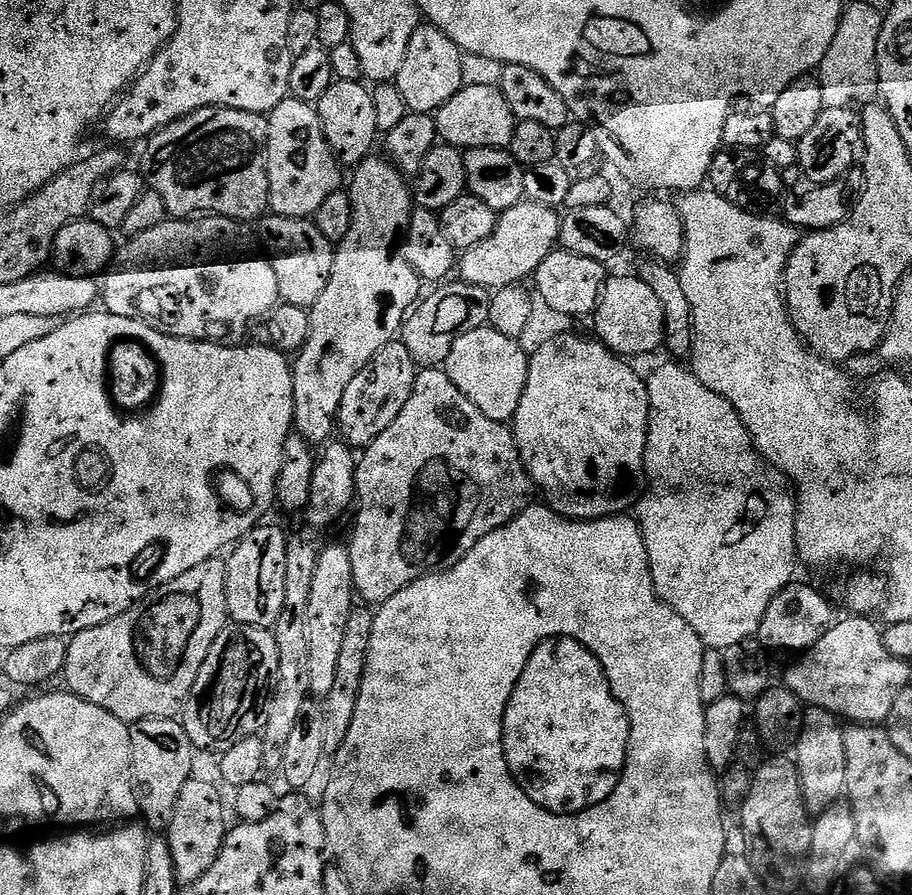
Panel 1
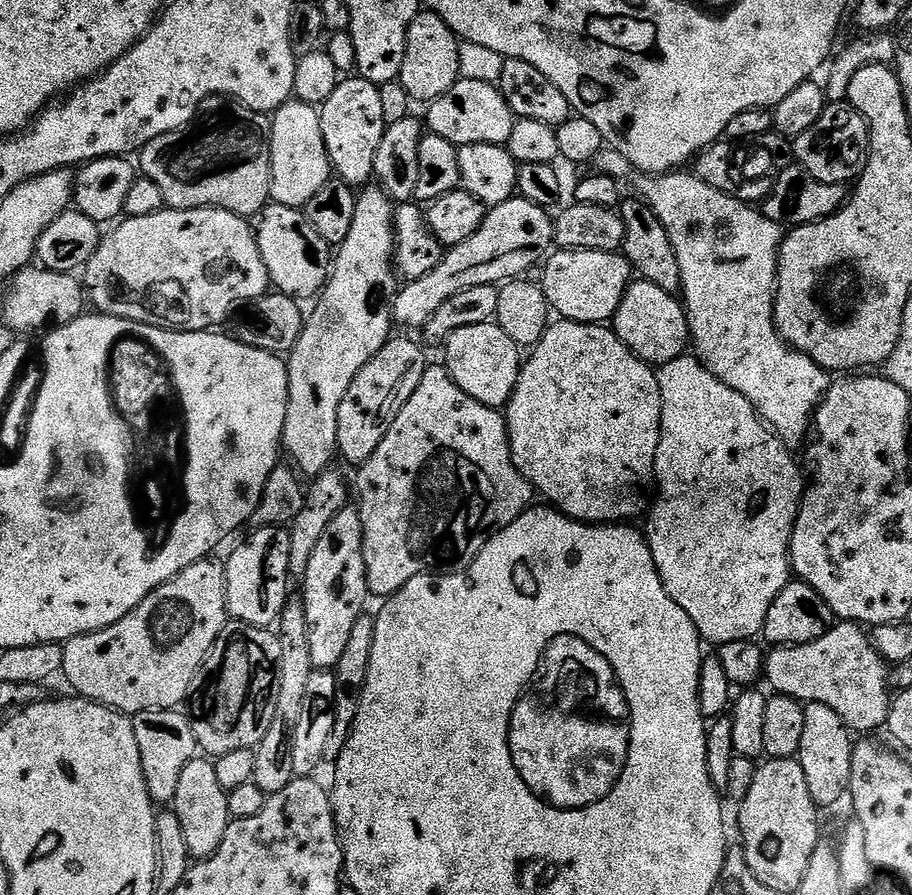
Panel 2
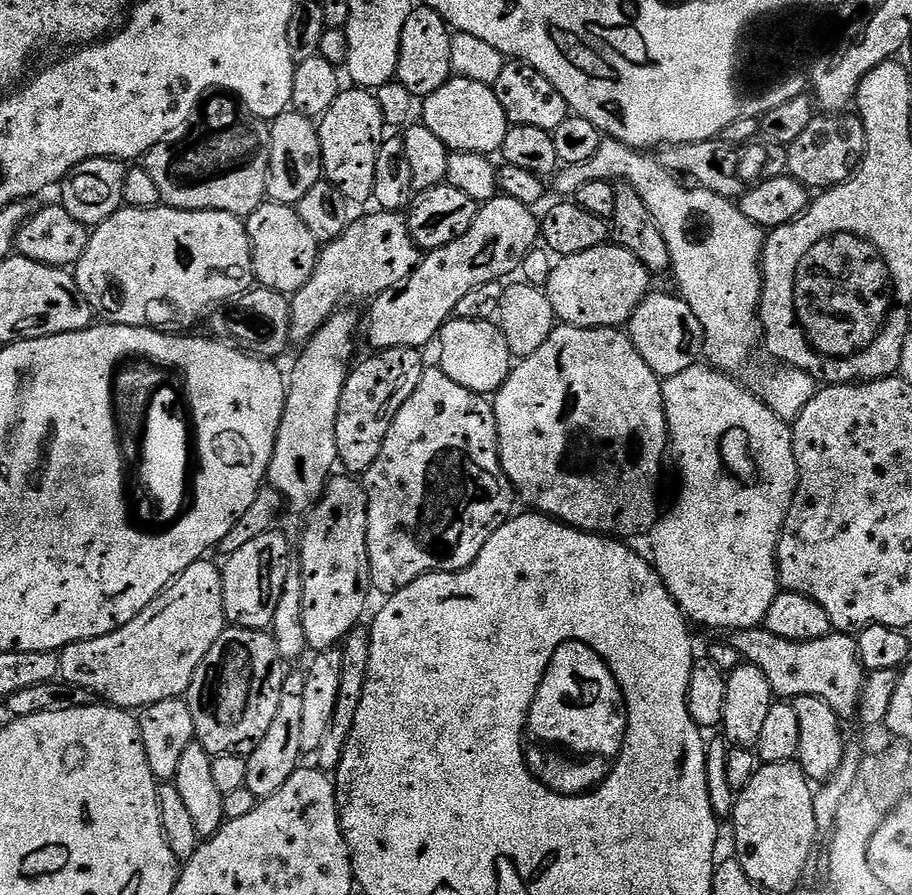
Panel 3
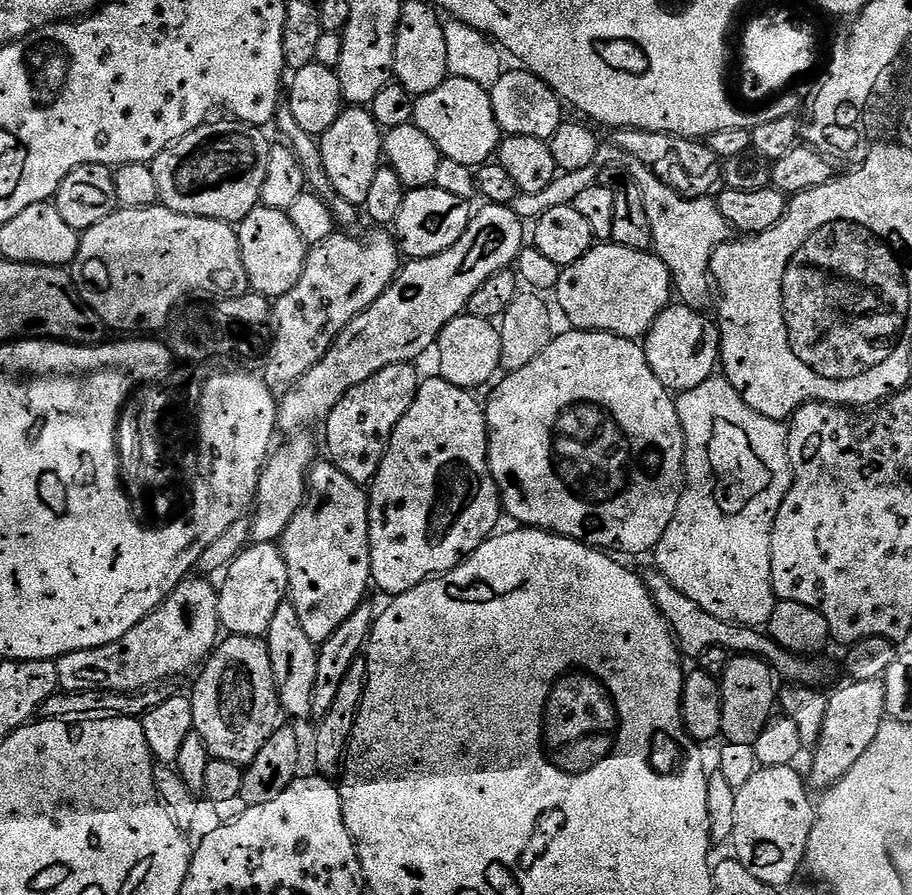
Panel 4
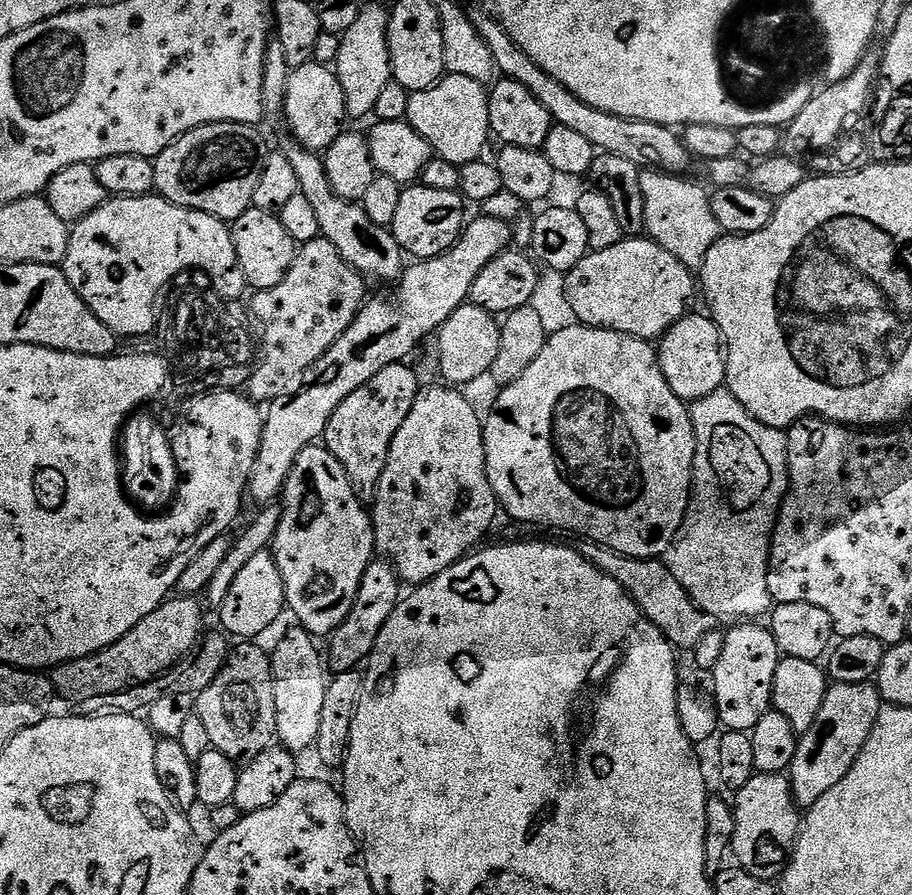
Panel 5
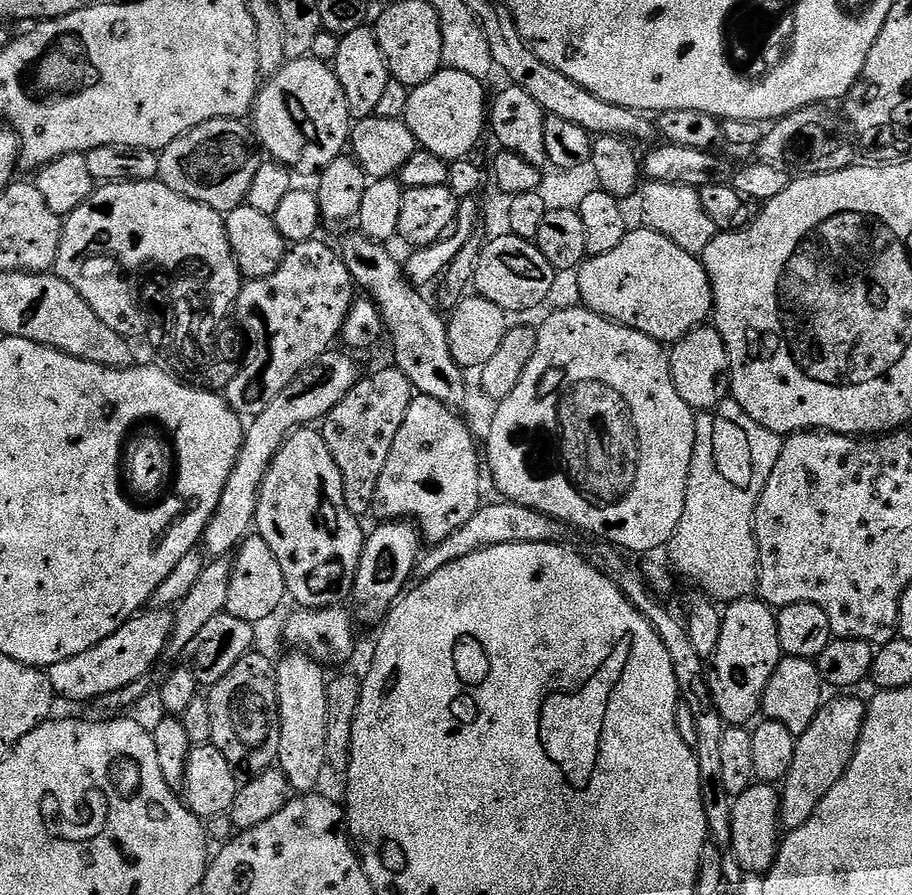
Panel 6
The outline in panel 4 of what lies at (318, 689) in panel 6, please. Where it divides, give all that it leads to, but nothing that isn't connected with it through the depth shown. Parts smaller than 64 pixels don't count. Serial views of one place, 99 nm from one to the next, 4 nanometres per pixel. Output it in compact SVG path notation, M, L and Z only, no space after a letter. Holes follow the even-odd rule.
M291 602L281 604L274 614L266 633L270 662L276 679L276 690L280 693L280 706L292 716L312 716L314 684L318 678L317 645L300 625L298 610Z

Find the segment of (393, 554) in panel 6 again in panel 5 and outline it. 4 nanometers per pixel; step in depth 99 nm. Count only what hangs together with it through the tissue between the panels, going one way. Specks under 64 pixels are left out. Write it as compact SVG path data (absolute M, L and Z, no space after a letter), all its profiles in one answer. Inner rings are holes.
M376 558L366 566L366 574L362 574L362 582L358 586L358 594L354 598L350 614L332 631L327 641L329 642L327 655L330 657L330 668L333 673L351 672L357 666L363 665L372 655L386 618L402 599L400 587L402 581L396 575L396 567L387 559Z

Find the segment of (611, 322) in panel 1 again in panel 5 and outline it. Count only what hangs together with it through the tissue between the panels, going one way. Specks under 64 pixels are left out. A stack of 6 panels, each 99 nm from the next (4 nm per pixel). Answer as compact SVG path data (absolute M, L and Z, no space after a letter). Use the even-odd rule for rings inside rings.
M686 314L658 344L660 369L670 382L670 390L685 402L695 402L721 391L726 384L726 353L720 339L720 327L711 315Z

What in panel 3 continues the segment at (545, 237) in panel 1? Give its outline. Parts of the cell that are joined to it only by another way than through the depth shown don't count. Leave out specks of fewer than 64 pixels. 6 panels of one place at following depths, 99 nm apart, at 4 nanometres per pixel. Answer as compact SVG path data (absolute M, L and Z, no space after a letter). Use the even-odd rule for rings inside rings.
M505 194L497 197L494 200L487 201L487 203L485 203L483 207L477 211L474 222L470 226L470 230L466 230L466 234L462 234L457 240L450 242L444 248L437 248L435 250L429 251L427 255L421 259L420 265L418 265L418 267L412 271L412 275L404 281L401 287L391 292L383 292L382 295L375 297L375 299L371 301L370 307L372 307L372 309L370 309L368 312L368 340L373 344L373 349L383 350L385 348L415 348L417 350L424 350L424 347L426 347L427 344L431 342L431 340L433 343L433 341L439 337L441 328L443 328L449 320L453 319L456 308L462 302L462 298L466 298L471 294L471 292L475 292L477 288L481 288L487 284L494 284L503 281L505 279L503 276L510 275L511 272L514 271L515 268L527 258L528 251L530 251L531 248L535 246L536 240L538 244L538 237L542 232L542 224L538 219L538 216L535 216L534 213L536 212L533 211L531 207L528 207L512 199Z

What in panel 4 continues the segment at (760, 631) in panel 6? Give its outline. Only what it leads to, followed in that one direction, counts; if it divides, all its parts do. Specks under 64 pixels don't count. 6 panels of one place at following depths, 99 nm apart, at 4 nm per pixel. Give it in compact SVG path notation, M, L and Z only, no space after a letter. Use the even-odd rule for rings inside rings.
M740 654L728 664L722 675L722 706L723 735L734 744L755 745L760 731L768 725L778 704L778 688L772 685L774 672L760 657L751 654Z

